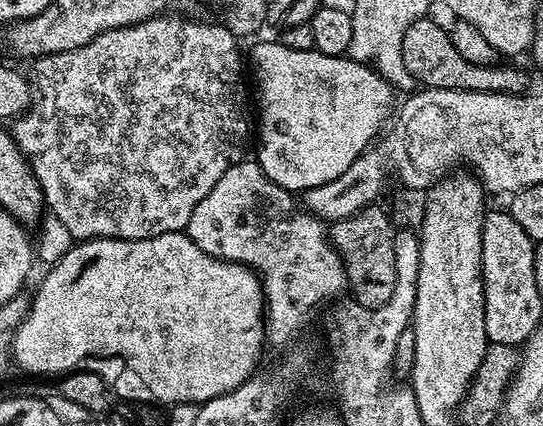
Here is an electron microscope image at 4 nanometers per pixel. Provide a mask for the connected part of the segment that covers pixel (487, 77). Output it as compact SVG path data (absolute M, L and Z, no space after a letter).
M427 16L416 20L404 32L402 51L404 52L404 68L413 76L419 87L431 90L471 90L485 94L520 94L527 89L526 74L514 66L477 66L468 64L456 47L452 45L449 29L445 25L433 22Z

